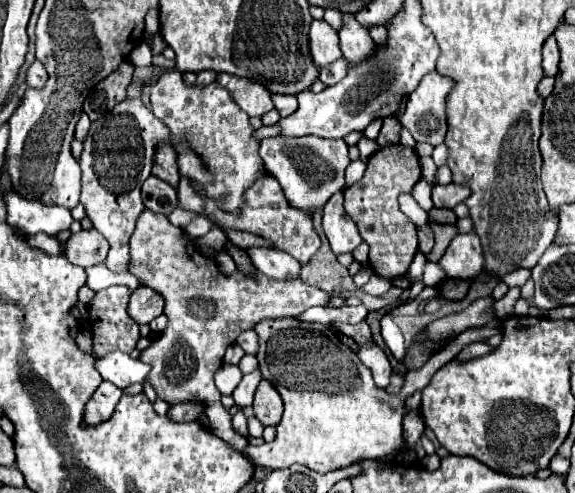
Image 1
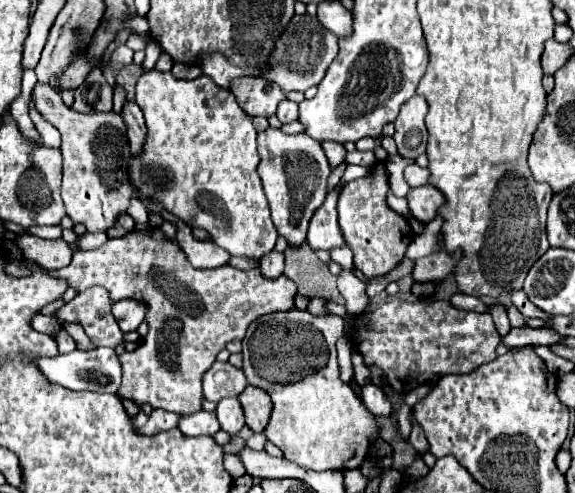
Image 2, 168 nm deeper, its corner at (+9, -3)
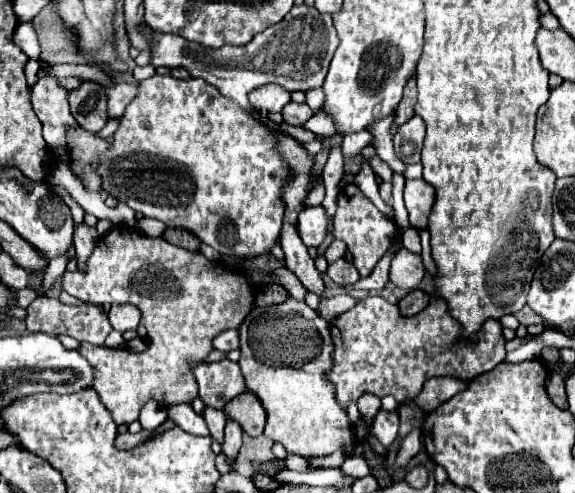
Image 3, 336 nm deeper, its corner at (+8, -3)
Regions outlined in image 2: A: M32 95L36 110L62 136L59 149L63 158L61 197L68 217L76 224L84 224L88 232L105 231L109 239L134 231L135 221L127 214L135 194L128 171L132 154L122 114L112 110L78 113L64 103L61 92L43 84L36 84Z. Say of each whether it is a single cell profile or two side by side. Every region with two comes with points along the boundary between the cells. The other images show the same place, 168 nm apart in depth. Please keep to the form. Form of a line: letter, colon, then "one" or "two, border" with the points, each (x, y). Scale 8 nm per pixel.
A: two, border (126, 212), (122, 212), (116, 218), (113, 225), (105, 231)

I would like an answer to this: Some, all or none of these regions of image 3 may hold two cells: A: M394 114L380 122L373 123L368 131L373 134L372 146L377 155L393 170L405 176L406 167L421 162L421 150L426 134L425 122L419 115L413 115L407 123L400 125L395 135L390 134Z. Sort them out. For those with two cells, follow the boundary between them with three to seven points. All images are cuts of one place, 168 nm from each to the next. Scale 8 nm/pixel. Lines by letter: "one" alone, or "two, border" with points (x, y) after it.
A: two, border (392, 135), (393, 152), (407, 166)

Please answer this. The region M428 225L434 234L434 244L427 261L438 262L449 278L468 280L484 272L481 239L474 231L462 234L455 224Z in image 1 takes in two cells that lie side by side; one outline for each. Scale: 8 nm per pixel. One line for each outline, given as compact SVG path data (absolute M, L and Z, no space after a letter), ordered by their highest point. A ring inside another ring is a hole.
M429 222L429 227L434 237L433 249L426 256L427 261L439 262L443 258L443 254L447 251L447 248L451 240L459 234L458 228L455 224L441 225L439 223Z
M474 231L455 236L438 264L449 278L468 280L484 272L481 239Z

